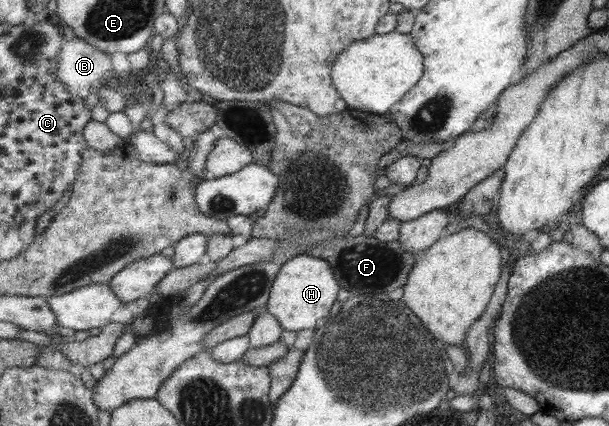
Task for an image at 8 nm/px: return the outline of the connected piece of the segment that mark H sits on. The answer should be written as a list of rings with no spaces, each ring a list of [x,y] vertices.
[[[302,253],[289,259],[282,266],[277,278],[274,279],[270,300],[264,309],[275,317],[285,331],[313,329],[316,328],[319,319],[329,317],[333,303],[337,301],[337,291],[341,289],[339,285],[328,260]]]

